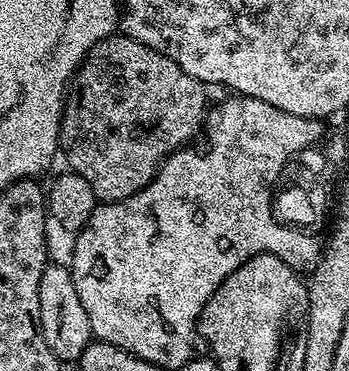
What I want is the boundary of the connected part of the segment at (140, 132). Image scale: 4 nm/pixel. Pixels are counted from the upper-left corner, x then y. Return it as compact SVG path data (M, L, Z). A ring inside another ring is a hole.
M117 32L111 38L103 38L98 44L94 44L89 48L83 60L76 68L76 73L72 75L68 86L67 95L64 99L64 112L60 116L60 140L59 149L64 150L64 158L69 162L71 173L82 176L82 180L86 180L86 184L90 184L90 188L94 188L94 196L101 203L120 202L123 198L129 198L131 194L137 194L140 189L152 181L156 171L160 168L160 163L164 161L168 155L174 151L187 147L188 142L196 133L201 133L202 127L206 122L206 105L204 106L204 90L205 83L200 82L194 76L190 76L178 64L174 64L174 60L170 60L165 54L158 53L154 48L150 48L146 44L142 44L138 40L125 36L123 33Z

